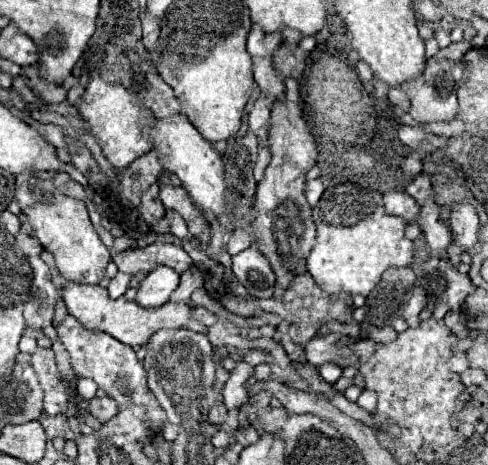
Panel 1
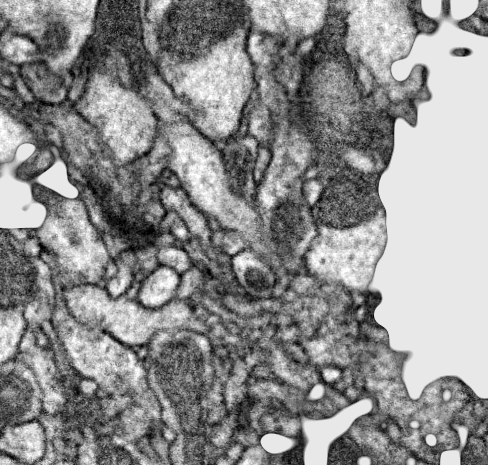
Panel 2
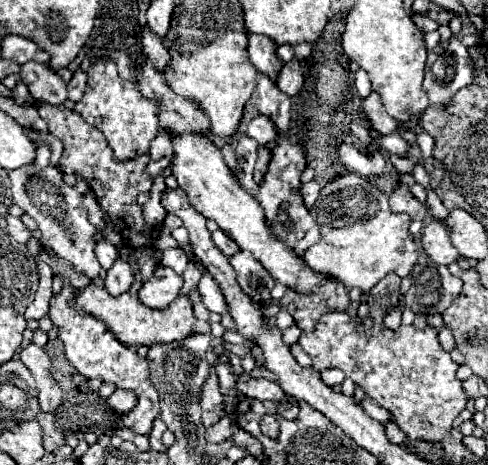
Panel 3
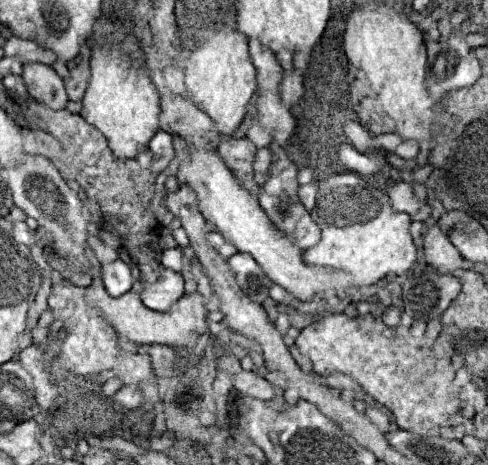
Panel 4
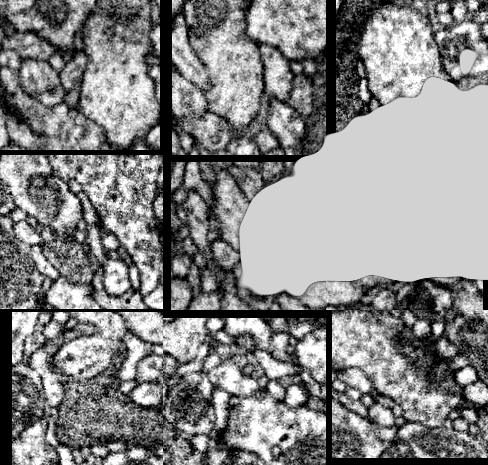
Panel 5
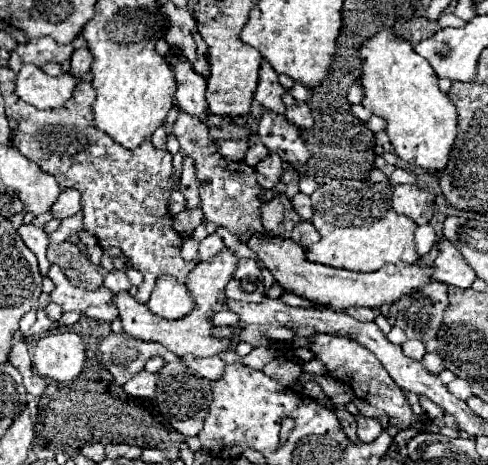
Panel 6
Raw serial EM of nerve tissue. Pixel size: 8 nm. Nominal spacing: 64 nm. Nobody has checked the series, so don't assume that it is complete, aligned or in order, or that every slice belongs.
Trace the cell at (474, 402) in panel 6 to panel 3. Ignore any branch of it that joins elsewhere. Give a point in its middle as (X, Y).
(474, 386)

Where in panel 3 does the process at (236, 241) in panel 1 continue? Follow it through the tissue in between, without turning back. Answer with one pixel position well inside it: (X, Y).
(228, 247)

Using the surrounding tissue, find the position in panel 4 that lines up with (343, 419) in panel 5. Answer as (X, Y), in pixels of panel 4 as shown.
(337, 427)

